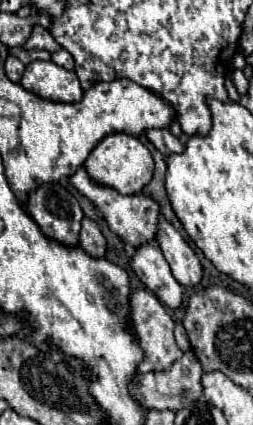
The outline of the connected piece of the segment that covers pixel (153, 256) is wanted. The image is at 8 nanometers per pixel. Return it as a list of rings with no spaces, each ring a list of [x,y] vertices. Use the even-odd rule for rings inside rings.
[[[155,242],[141,244],[131,256],[135,276],[167,306],[177,308],[183,298],[183,286],[171,276],[171,268]]]

